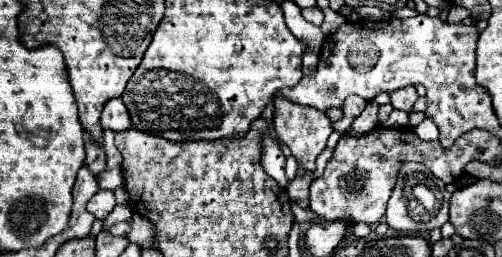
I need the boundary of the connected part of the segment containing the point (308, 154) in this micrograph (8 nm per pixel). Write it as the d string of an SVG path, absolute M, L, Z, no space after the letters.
M285 97L275 99L275 119L273 119L273 131L275 135L289 145L293 157L305 171L315 171L315 159L325 149L329 135L333 133L331 121L325 117L323 111L309 109L303 105L293 105L291 101L285 101Z

